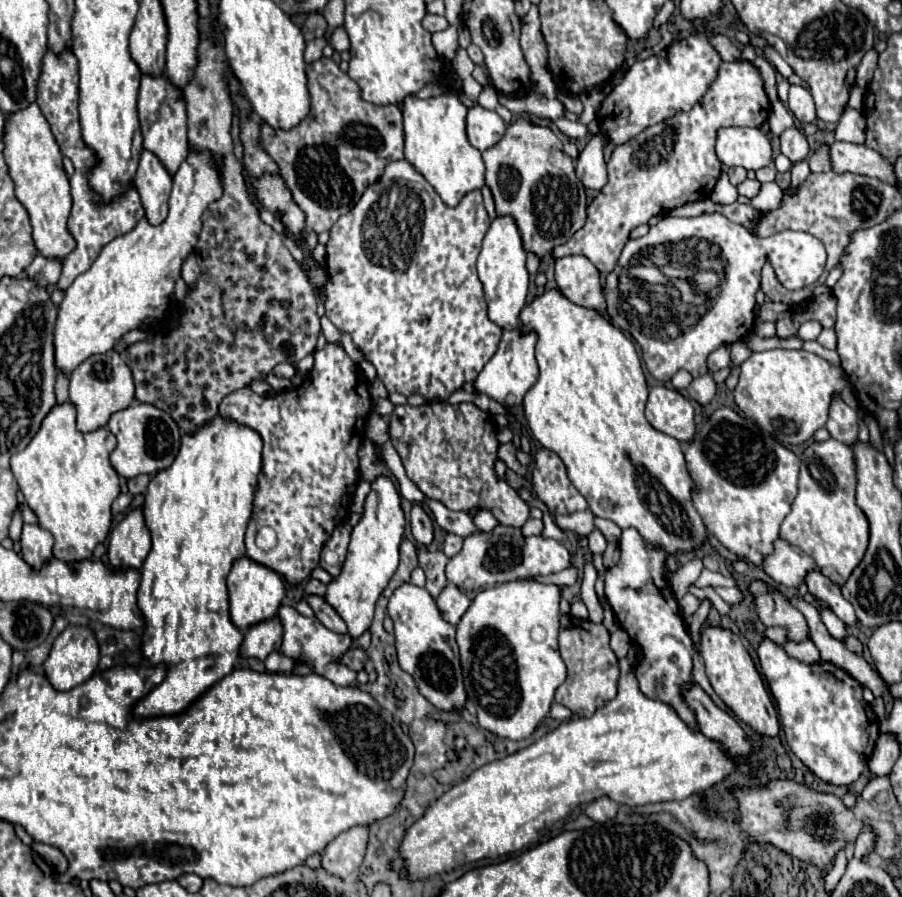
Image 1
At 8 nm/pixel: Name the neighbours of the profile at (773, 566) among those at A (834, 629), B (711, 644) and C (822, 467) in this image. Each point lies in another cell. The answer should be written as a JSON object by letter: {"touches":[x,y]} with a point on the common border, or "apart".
{"A":"apart","B":"apart","C":{"touches":[800,549]}}

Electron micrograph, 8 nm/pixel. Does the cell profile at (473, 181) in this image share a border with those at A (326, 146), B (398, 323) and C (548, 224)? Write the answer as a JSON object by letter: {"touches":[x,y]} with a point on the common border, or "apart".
{"A":{"touches":[402,129]},"B":{"touches":[434,188]},"C":{"touches":[484,167]}}

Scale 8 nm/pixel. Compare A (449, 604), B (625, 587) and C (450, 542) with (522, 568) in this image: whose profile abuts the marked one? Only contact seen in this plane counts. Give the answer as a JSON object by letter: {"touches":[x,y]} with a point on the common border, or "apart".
{"A":{"touches":[458,588]},"B":"apart","C":{"touches":[459,551]}}

